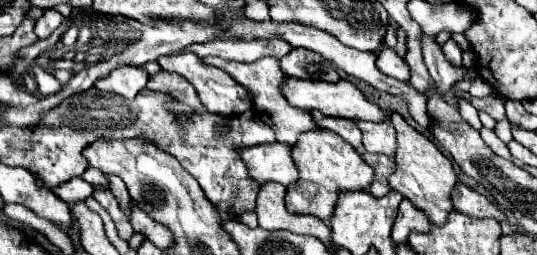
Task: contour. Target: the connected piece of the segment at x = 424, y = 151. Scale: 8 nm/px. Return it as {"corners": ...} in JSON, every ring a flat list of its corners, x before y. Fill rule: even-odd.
{"corners":[[398,113,390,115,390,123,398,133,398,171,390,175,390,187,398,191,404,199,408,199,414,207,418,207,430,219,432,225,444,225,450,211,454,211,450,195,458,183,452,161,444,157,444,153,426,135,410,127]]}

